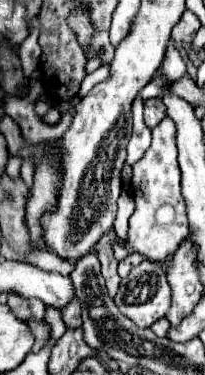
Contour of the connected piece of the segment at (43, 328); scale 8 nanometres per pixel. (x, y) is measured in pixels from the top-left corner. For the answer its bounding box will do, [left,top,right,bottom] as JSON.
[29,321,49,351]

